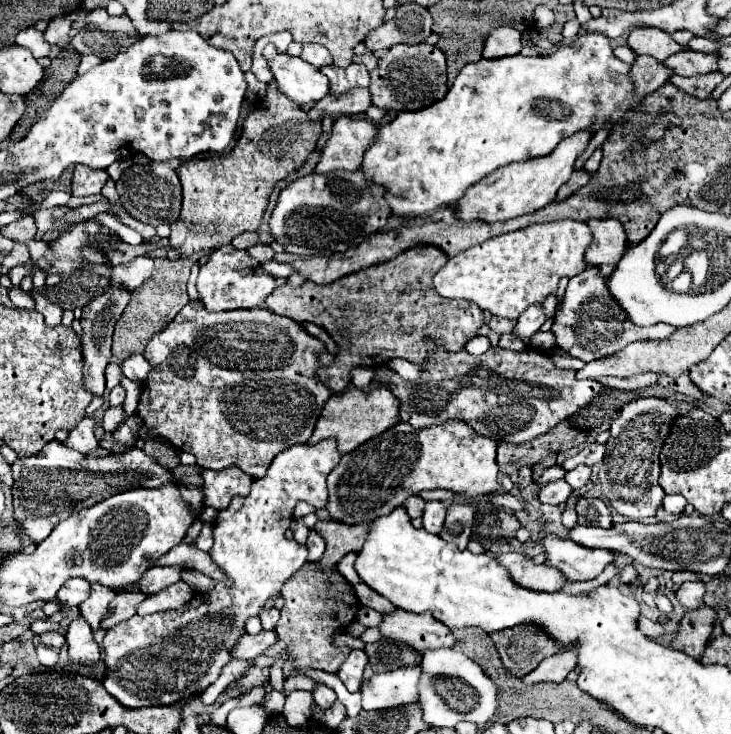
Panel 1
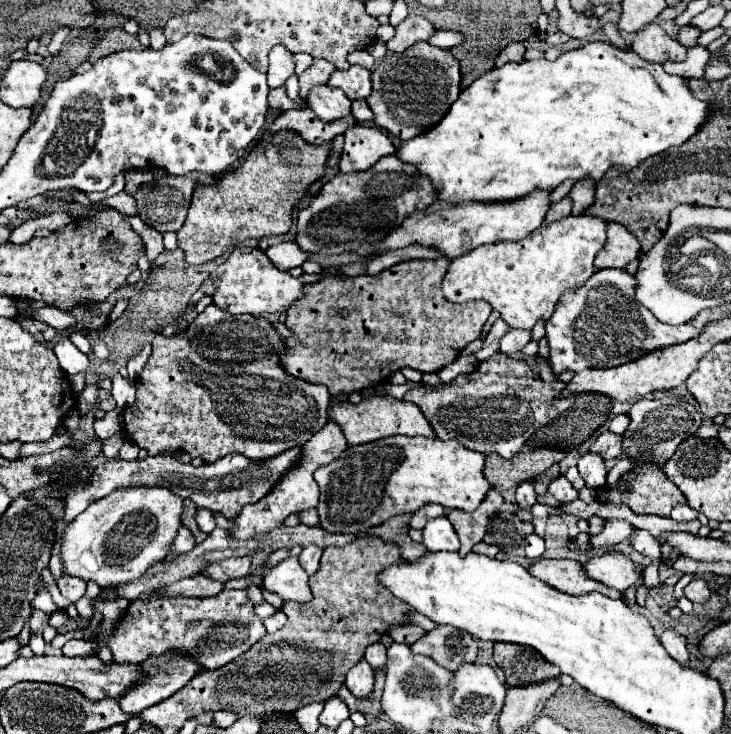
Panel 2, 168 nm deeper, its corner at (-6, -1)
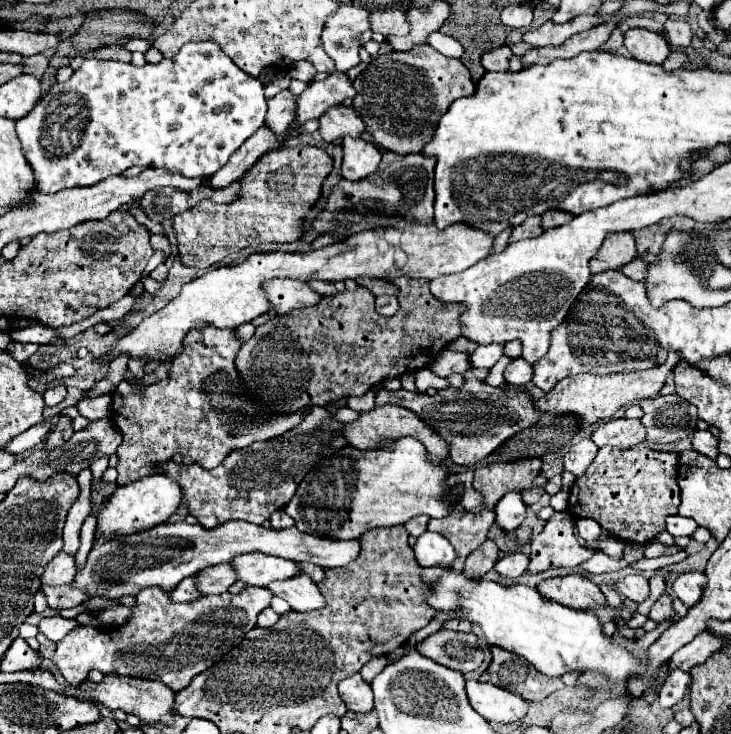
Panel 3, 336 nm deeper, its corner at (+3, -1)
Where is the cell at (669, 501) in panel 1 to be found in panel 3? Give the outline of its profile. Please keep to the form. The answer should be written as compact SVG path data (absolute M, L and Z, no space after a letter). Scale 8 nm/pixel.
M668 516L666 518L666 532L672 536L692 536L692 532L698 528L698 524L692 518L682 518L682 516Z

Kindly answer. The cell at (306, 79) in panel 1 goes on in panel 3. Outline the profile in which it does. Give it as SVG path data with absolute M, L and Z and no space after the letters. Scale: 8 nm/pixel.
M334 106L320 118L320 134L328 144L334 144L344 136L360 138L364 134L364 122L352 108Z

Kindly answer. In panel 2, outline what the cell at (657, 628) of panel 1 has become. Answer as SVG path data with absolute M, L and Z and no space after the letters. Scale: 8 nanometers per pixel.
M673 628L665 630L659 636L659 642L665 646L665 650L683 666L689 666L689 654L687 654L687 642L681 634L677 634Z

